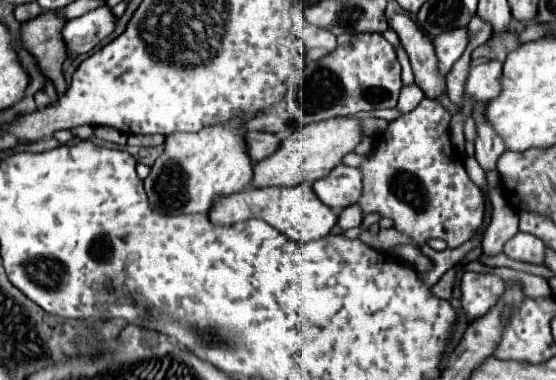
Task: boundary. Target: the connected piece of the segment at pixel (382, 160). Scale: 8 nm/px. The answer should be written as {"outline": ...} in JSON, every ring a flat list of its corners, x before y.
{"outline":[[423,98,415,110,389,124,389,128,381,136,381,142,377,144,377,150,367,156,365,164,361,166,363,196,359,200,359,206,363,208,363,212,379,212,381,216,391,218,395,222,395,228,411,236,417,246,425,244,429,238,441,238,449,248,457,248,463,242,471,240,483,224,485,200,479,186,475,186,467,176,459,154,451,146,449,122,451,112,447,108,443,108,437,100]]}

